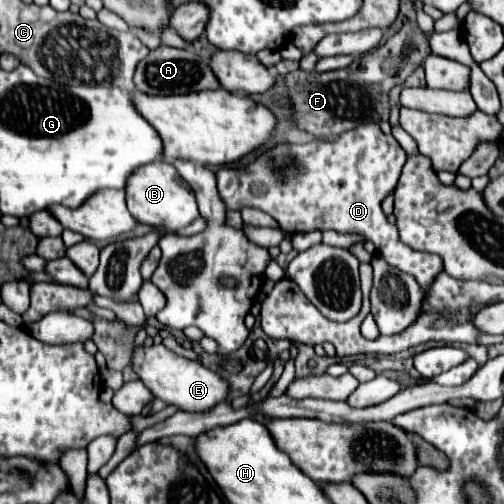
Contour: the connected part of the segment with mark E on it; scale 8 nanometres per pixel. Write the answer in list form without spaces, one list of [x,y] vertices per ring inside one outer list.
[[[163,345],[135,347],[133,351],[135,351],[133,369],[157,399],[163,399],[165,403],[175,405],[187,413],[205,413],[219,403],[229,403],[231,397],[229,381],[219,373],[203,367],[199,361],[179,357],[173,351],[165,349]]]

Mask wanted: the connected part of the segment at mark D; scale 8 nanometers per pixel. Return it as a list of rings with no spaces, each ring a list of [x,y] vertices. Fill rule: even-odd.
[[[361,125],[361,129],[343,133],[335,141],[277,145],[269,149],[269,155],[259,155],[249,163],[249,169],[219,169],[217,189],[229,211],[241,211],[243,207],[261,209],[287,233],[333,229],[361,235],[373,243],[379,255],[389,259],[389,265],[411,273],[427,289],[429,281],[443,271],[441,257],[403,245],[397,225],[389,223],[381,209],[383,197],[395,189],[401,177],[405,159],[405,151],[393,135],[385,135],[379,125]]]

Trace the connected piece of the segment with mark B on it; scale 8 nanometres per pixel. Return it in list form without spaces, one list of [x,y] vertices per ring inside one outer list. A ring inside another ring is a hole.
[[[157,161],[153,165],[145,165],[137,177],[131,177],[127,185],[127,197],[129,197],[129,211],[137,221],[151,225],[151,227],[165,227],[171,233],[177,233],[191,225],[199,217],[197,201],[193,191],[189,189],[189,183],[179,177],[179,173],[173,169],[171,163]]]

